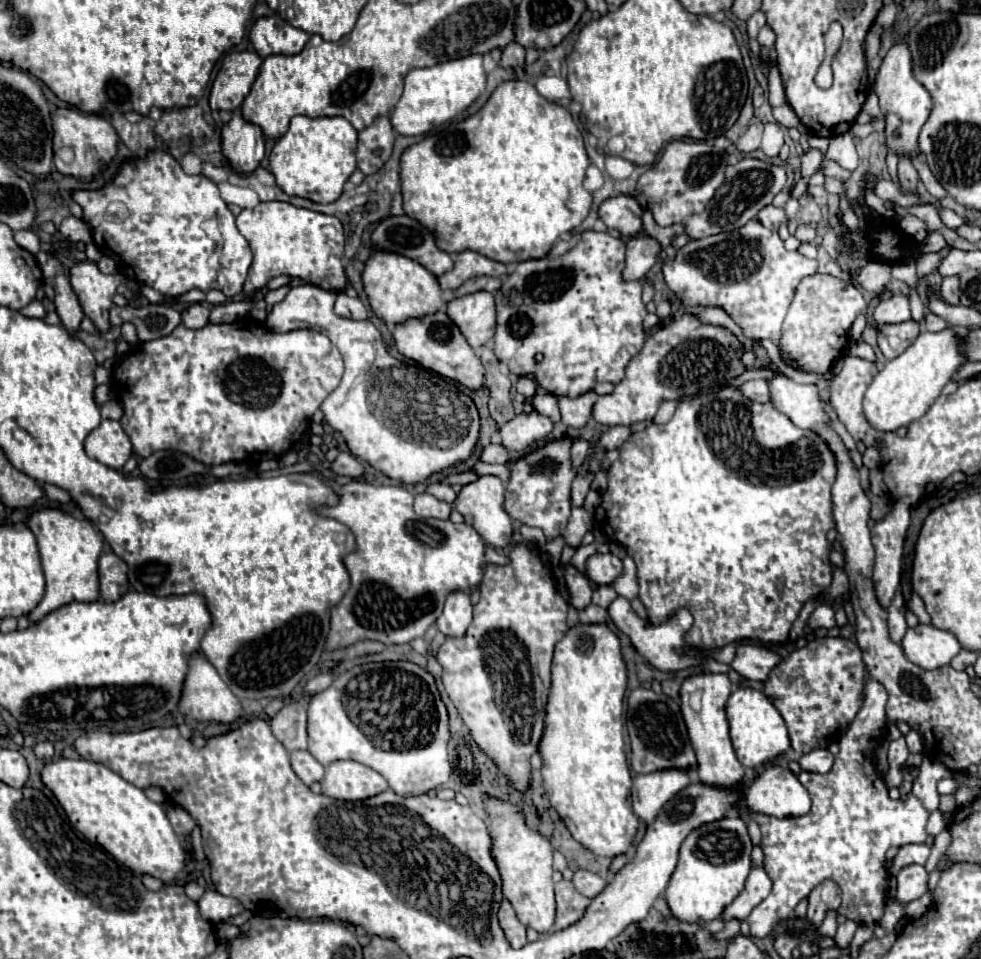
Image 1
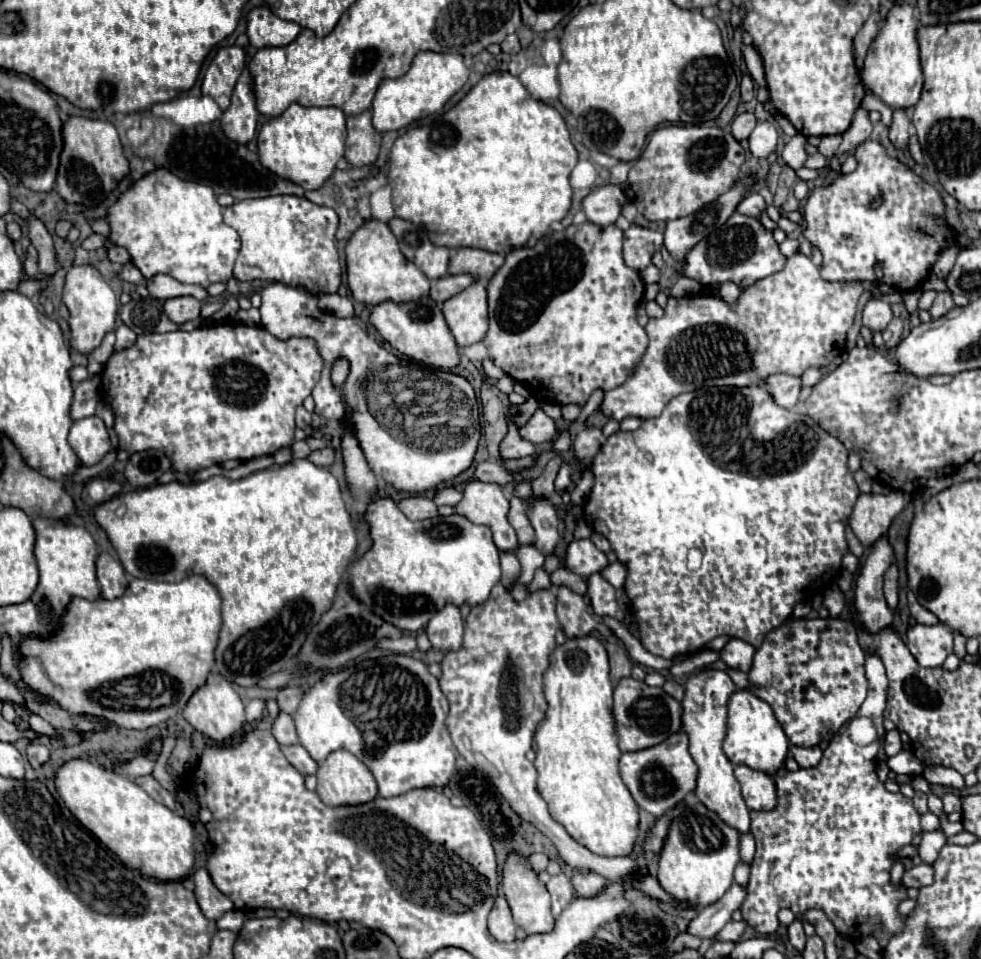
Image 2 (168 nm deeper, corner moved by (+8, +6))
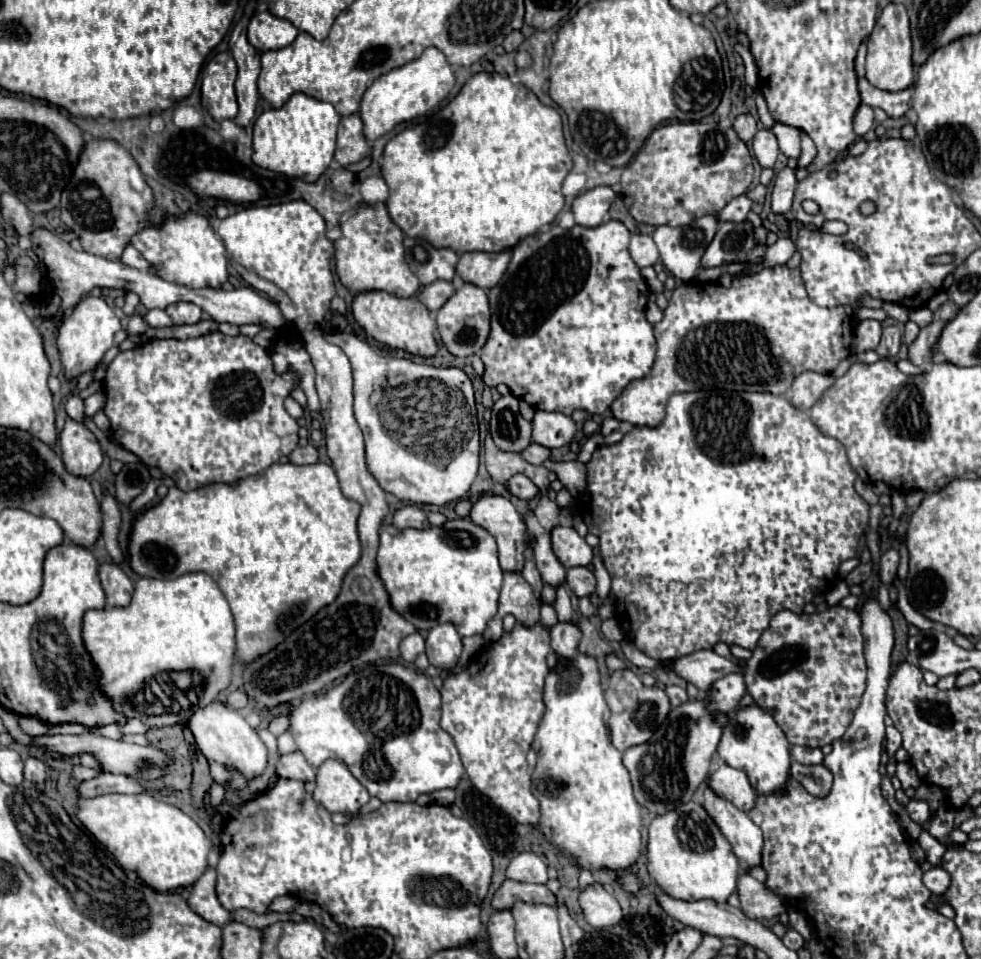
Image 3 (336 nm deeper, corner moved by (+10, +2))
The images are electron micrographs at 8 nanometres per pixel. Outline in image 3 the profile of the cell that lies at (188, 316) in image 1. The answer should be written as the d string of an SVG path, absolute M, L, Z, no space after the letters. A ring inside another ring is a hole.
M174 303L166 309L168 317L174 321L174 325L190 325L190 323L198 323L202 319L202 309L194 303Z

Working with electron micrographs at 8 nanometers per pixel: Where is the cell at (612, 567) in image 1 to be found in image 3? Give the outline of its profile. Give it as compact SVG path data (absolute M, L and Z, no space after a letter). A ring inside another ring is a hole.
M556 525L550 531L550 537L552 537L552 549L564 567L590 565L592 549L584 541L584 537L580 537L572 527Z

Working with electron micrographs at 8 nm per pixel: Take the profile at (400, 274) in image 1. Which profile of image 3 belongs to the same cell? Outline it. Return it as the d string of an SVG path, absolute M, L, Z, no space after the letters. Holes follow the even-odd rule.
M384 203L360 205L354 211L354 215L350 215L340 225L340 231L342 237L334 241L334 263L338 279L344 287L348 287L352 293L380 289L396 297L412 297L418 293L420 281L408 269L404 259L404 247L402 247L404 233L390 219Z

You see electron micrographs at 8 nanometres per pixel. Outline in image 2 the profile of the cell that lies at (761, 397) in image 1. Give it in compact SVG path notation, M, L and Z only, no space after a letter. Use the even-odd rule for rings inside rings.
M768 375L764 379L764 389L768 389L768 393L776 401L776 405L792 409L798 403L800 379L790 377L790 375Z

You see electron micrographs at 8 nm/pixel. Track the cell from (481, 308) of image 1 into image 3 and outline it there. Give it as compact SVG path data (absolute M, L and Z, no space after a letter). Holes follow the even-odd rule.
M464 283L462 287L458 287L454 295L446 301L446 305L442 305L442 309L438 311L436 327L442 337L442 343L452 355L470 357L474 353L480 353L490 333L490 305L486 291L474 287L472 283Z

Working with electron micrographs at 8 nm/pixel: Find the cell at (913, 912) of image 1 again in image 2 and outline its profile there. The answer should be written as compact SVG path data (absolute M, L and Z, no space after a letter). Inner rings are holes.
M940 829L922 833L922 843L920 843L920 847L918 847L918 855L924 857L922 863L933 865L946 842L947 838L943 833L940 833Z

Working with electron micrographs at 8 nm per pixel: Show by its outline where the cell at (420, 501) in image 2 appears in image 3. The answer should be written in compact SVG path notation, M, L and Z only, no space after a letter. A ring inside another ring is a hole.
M406 505L406 507L398 509L394 513L394 521L392 523L394 523L396 529L408 529L408 527L426 529L428 527L428 519L426 519L424 511L420 507L416 507L416 505Z

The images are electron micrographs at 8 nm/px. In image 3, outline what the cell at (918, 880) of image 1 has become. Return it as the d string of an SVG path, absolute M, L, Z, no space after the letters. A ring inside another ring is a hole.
M932 867L930 871L926 871L922 881L934 895L942 895L950 887L950 875L942 867Z

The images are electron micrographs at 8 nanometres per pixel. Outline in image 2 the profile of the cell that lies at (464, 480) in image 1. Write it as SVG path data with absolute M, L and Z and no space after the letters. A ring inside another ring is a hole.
M482 461L482 463L478 463L478 467L474 471L474 477L478 481L488 481L488 483L498 483L498 485L506 485L506 483L514 481L514 477L508 475L498 461Z

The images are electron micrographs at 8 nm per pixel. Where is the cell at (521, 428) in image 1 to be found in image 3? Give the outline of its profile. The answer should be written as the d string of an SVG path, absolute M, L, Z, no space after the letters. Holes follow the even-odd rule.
M536 411L532 427L532 441L548 449L568 445L578 431L578 425L572 421L572 417L548 411Z

